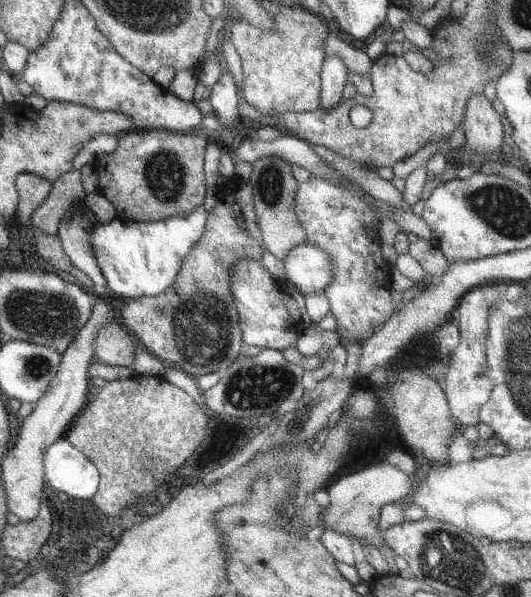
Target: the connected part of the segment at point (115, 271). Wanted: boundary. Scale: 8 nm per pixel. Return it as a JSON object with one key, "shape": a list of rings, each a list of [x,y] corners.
{"shape":[[[199,206],[191,215],[172,217],[157,222],[116,220],[111,224],[95,224],[90,229],[91,245],[97,258],[101,274],[113,293],[123,295],[123,299],[154,298],[170,290],[183,269],[183,262],[192,253],[192,247],[200,241],[207,229],[207,208]]]}

